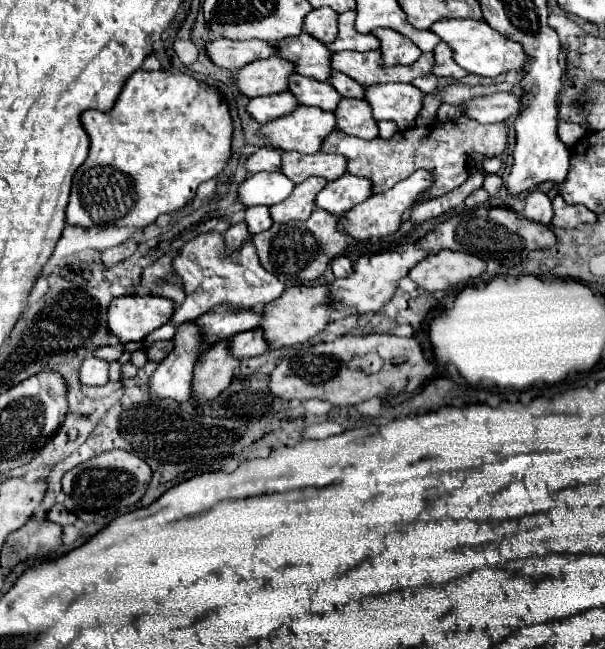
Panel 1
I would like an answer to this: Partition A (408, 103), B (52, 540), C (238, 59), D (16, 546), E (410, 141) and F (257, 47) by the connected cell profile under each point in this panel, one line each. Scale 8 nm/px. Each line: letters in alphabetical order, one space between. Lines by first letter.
A
B D
C F
E

